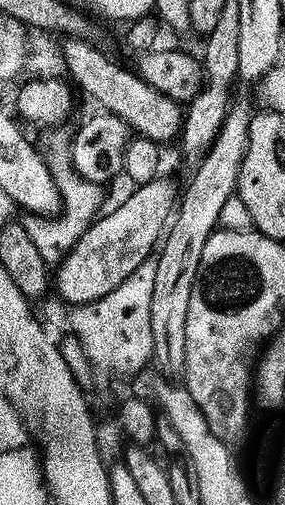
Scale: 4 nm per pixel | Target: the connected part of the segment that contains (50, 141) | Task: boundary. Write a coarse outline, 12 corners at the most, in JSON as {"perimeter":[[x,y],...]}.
{"perimeter":[[68,135],[40,151],[62,195],[53,217],[21,220],[54,265],[94,222],[103,188],[71,169]]}

